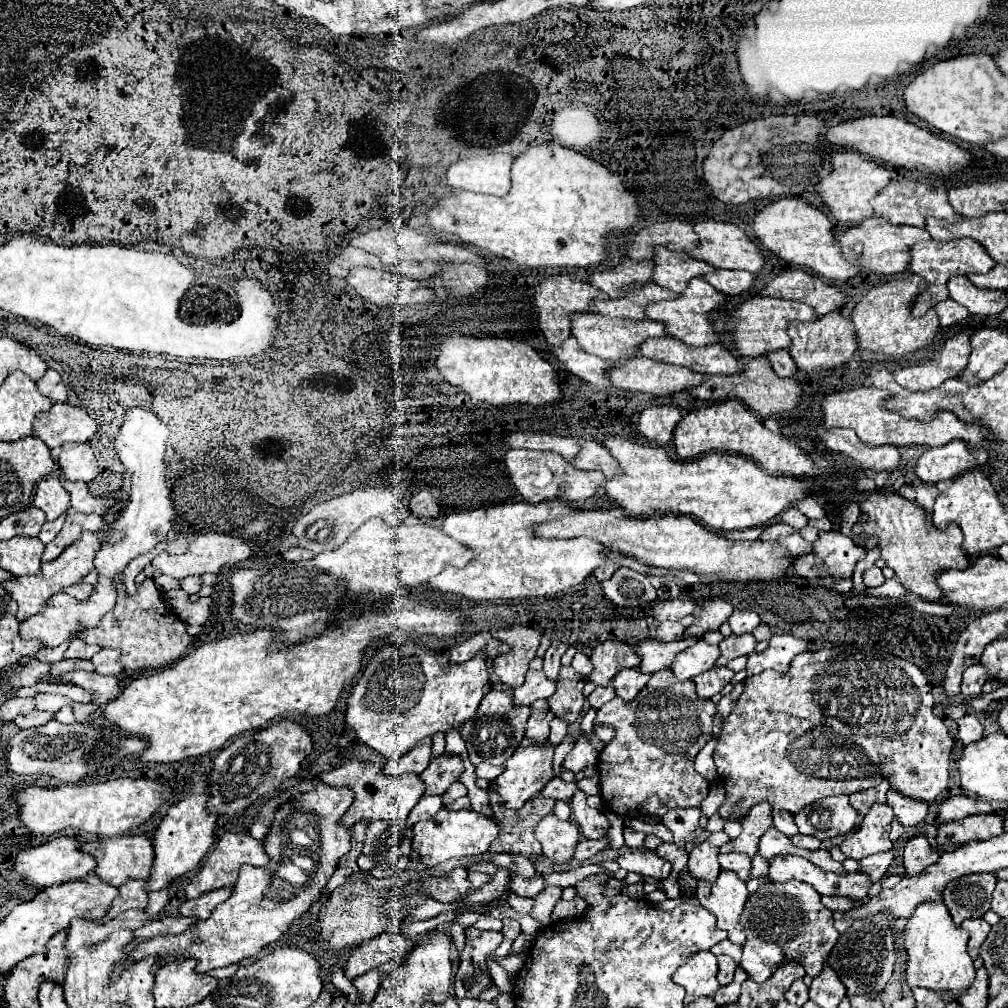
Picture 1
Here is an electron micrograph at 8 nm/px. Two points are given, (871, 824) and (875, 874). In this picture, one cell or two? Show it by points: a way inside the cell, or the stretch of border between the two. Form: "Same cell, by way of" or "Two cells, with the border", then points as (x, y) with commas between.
Two cells, with the border (860, 861), (862, 859), (865, 859), (866, 857), (875, 855), (876, 853), (889, 851), (894, 847)

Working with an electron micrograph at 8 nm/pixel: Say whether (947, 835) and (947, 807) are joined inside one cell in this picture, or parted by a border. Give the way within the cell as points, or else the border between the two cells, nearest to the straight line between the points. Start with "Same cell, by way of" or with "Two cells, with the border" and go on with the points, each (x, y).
Two cells, with the border (943, 822), (959, 821), (964, 819), (964, 817), (970, 815), (993, 813), (999, 810)

